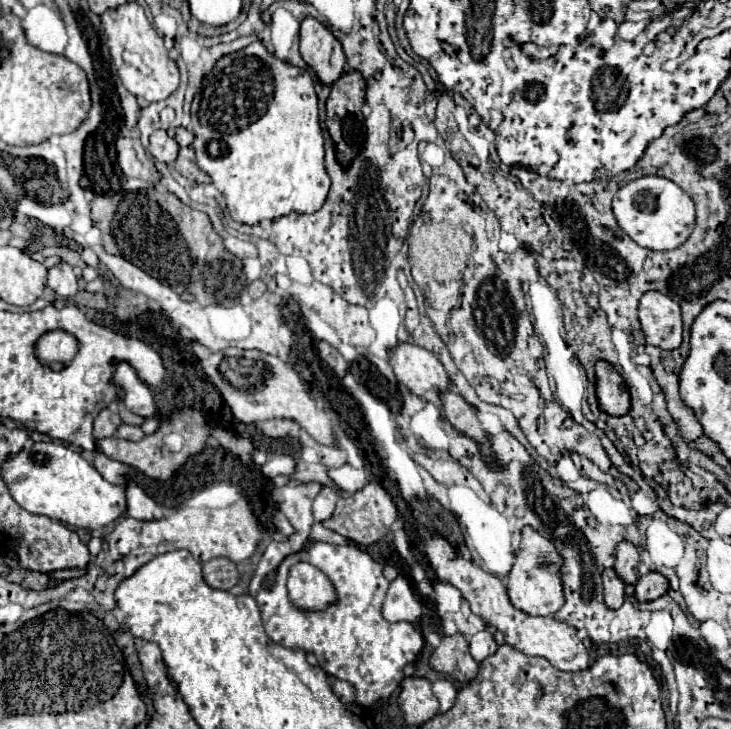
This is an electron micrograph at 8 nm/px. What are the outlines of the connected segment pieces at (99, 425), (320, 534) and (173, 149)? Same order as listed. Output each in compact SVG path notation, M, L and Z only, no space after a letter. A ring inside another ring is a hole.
M104 408L104 410L94 418L94 438L114 436L120 424L122 424L122 420L120 420L116 408Z
M316 522L314 526L312 526L312 532L310 532L310 540L318 540L318 542L328 542L328 544L350 544L344 536L340 536L340 534L336 534L334 530L330 530L330 528L326 528L324 524L320 524L320 522Z
M156 130L150 136L150 154L166 164L176 162L178 158L178 142L166 134L166 130Z

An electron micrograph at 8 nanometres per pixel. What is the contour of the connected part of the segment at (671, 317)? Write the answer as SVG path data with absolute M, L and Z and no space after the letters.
M646 292L640 298L640 324L648 344L662 350L676 350L682 344L680 304L662 292Z

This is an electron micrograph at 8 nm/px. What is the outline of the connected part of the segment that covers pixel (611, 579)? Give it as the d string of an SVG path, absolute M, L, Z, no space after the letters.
M606 568L602 572L604 578L604 600L608 608L620 608L624 604L624 582L618 578L618 574L614 572L614 568Z

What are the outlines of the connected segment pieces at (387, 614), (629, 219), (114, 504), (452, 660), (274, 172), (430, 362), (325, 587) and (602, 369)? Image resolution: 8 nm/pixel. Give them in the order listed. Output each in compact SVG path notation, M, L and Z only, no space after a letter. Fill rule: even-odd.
M398 576L390 582L386 600L382 606L382 616L388 622L416 622L423 613L423 605L416 598L408 578Z
M642 176L638 180L628 182L616 192L612 200L612 208L618 220L618 226L638 246L648 250L656 250L656 252L676 250L690 238L694 230L696 212L694 212L692 198L672 180L666 180L660 176Z
M30 442L30 444L26 444L26 448L20 454L12 456L12 460L8 460L8 464L4 464L2 476L10 488L12 498L24 510L28 510L32 514L44 514L44 516L58 520L62 524L70 524L76 528L88 528L88 530L100 530L126 514L124 488L104 480L98 474L98 470L80 456L80 452L76 452L70 446L64 446L60 442Z
M462 634L444 636L440 646L430 656L430 666L450 678L468 684L478 676L478 662L468 652L468 640Z
M256 40L250 46L232 52L228 56L222 56L216 66L212 68L212 72L204 78L204 90L202 90L202 102L200 102L200 110L198 110L198 126L192 126L194 132L194 150L196 150L196 162L198 166L210 174L212 184L224 194L226 198L226 206L230 216L236 222L244 222L244 224L258 224L260 220L274 220L280 218L288 212L316 212L322 208L328 192L330 192L330 178L326 174L324 168L324 138L322 138L322 130L320 130L320 118L318 118L318 98L316 98L316 90L314 90L314 80L310 76L310 72L296 68L280 58L276 58L274 54L270 54L266 50L266 46Z
M402 342L396 348L388 350L390 366L396 378L408 386L416 396L440 406L440 392L448 388L448 374L440 360L410 342Z
M298 562L290 570L288 582L290 600L300 610L320 612L338 602L338 594L332 580L312 564Z
M604 360L596 364L596 396L600 410L610 416L624 416L630 412L630 392L614 366Z

